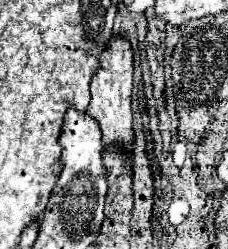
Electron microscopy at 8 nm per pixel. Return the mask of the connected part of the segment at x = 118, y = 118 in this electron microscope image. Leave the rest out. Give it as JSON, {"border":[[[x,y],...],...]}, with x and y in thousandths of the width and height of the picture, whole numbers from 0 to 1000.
{"border":[[[531,137],[487,145],[461,201],[434,225],[434,273],[399,321],[399,410],[382,426],[390,466],[408,466],[452,530],[452,578],[522,578],[539,602],[583,594],[583,458],[575,458],[575,361],[583,361],[583,193],[566,161]]]}

